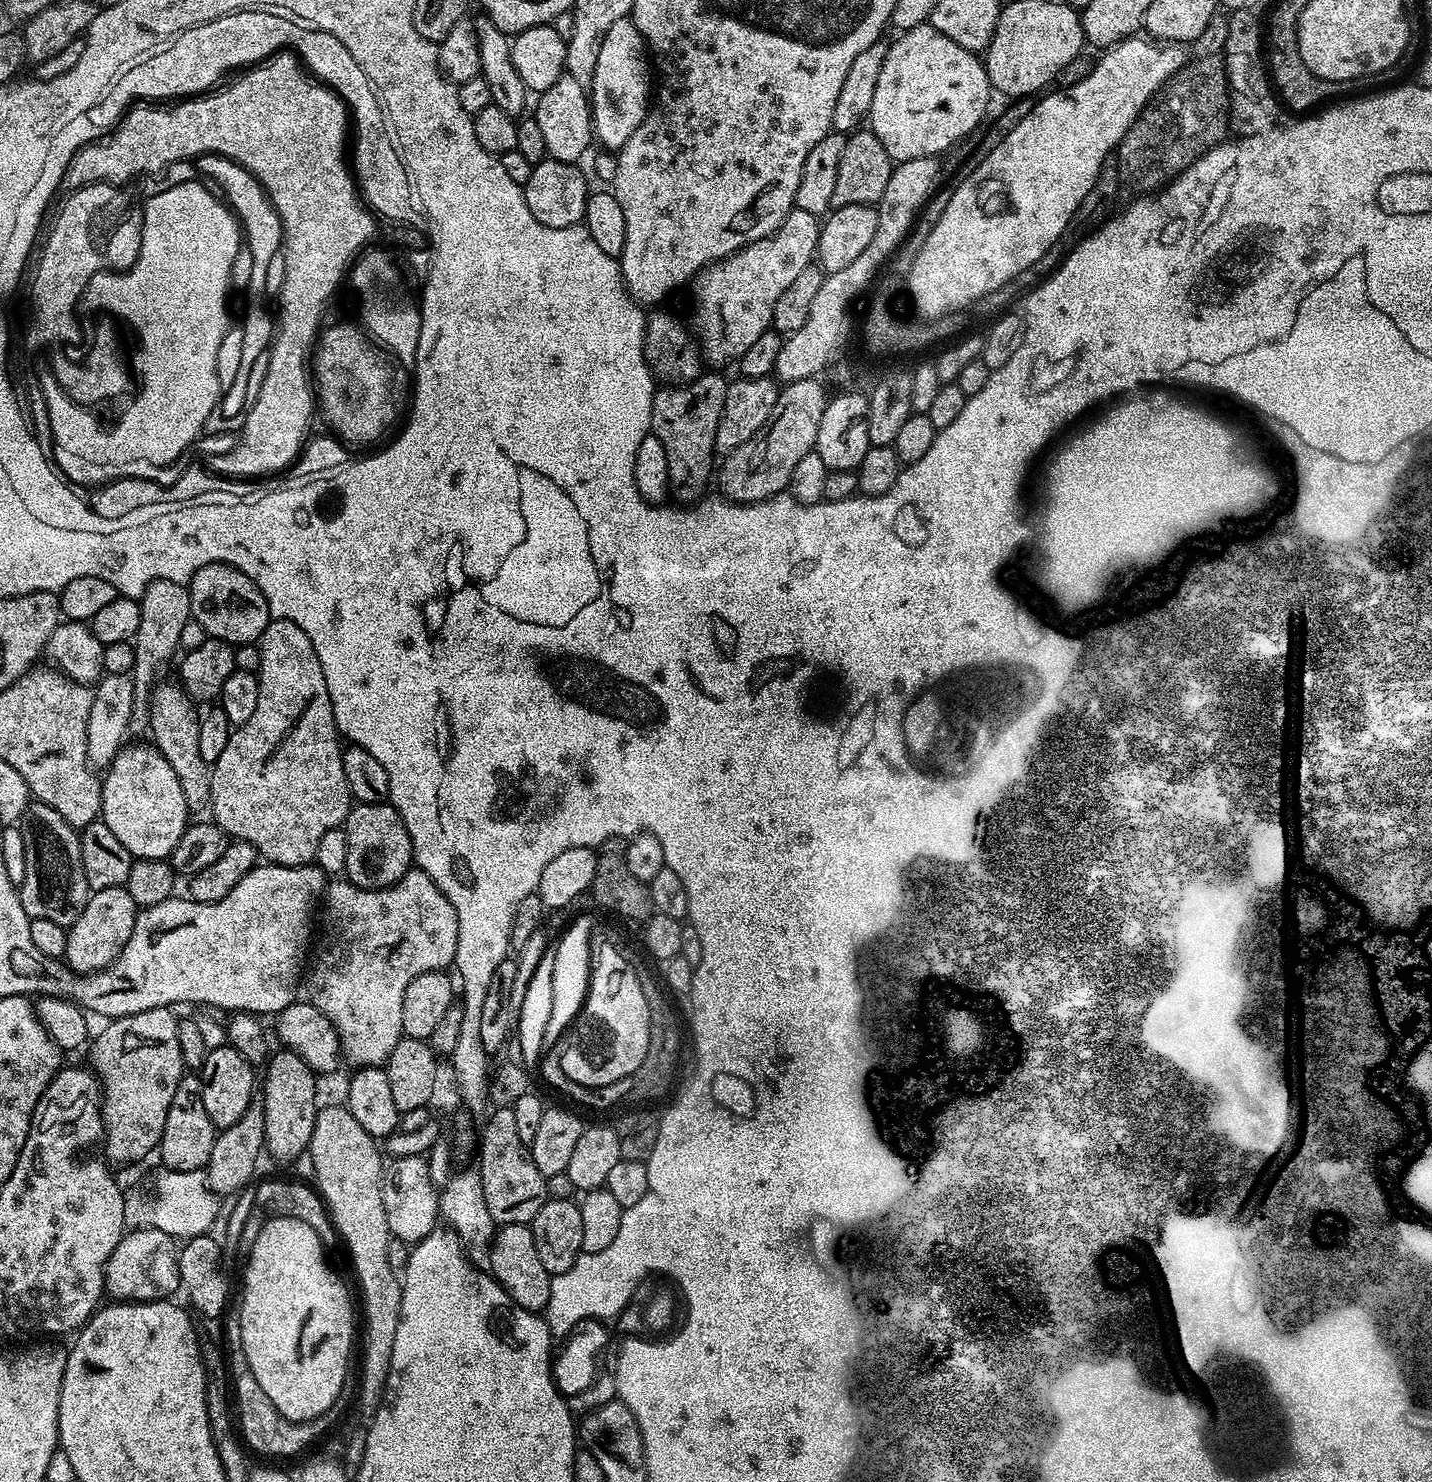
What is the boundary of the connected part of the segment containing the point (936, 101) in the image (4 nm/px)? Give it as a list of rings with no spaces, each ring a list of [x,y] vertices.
[[[931,22],[901,31],[897,36],[900,37],[894,42],[891,41],[886,54],[886,62],[882,62],[882,70],[878,73],[878,87],[874,89],[874,102],[870,102],[867,123],[870,125],[870,131],[878,138],[878,142],[882,142],[882,146],[886,146],[886,154],[890,154],[893,162],[922,158],[923,156],[939,157],[940,152],[954,147],[963,136],[970,135],[983,122],[984,115],[988,112],[988,92],[993,91],[993,86],[988,80],[988,69],[985,61],[977,53],[958,46],[958,42],[950,42],[950,38],[946,38],[946,34],[938,31]]]

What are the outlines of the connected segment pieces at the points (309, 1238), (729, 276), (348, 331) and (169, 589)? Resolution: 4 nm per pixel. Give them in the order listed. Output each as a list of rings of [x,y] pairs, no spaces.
[[[298,1218],[293,1220],[277,1220],[275,1223],[270,1223],[268,1228],[264,1229],[258,1246],[247,1249],[248,1265],[244,1268],[244,1288],[242,1295],[244,1296],[244,1321],[238,1325],[240,1332],[240,1348],[244,1351],[243,1363],[254,1374],[254,1378],[258,1382],[258,1386],[262,1386],[262,1394],[266,1394],[266,1398],[270,1398],[270,1402],[274,1405],[282,1415],[288,1420],[290,1418],[314,1418],[316,1412],[324,1412],[324,1408],[328,1408],[328,1404],[332,1404],[332,1396],[336,1396],[336,1390],[345,1391],[348,1380],[348,1359],[352,1356],[352,1335],[357,1335],[358,1320],[352,1317],[352,1300],[350,1296],[349,1285],[341,1284],[345,1282],[341,1274],[335,1272],[328,1265],[328,1260],[324,1257],[326,1247],[318,1238],[318,1234],[314,1232],[306,1224],[299,1221]]]
[[[795,207],[778,231],[764,240],[747,244],[725,260],[709,264],[691,281],[692,312],[696,315],[694,332],[698,337],[703,359],[712,363],[709,365],[720,366],[716,364],[724,364],[727,360],[735,361],[746,350],[750,350],[757,338],[762,338],[762,334],[772,328],[774,306],[778,298],[782,298],[782,290],[786,290],[786,286],[790,286],[790,282],[794,282],[794,278],[798,278],[798,274],[802,274],[802,270],[813,263],[820,237],[820,225],[821,221],[817,216]]]
[[[355,323],[352,324],[332,324],[323,329],[319,333],[318,339],[314,345],[314,355],[310,360],[310,372],[314,377],[314,396],[318,401],[318,412],[324,415],[324,420],[329,424],[331,431],[335,433],[337,437],[345,445],[353,446],[352,444],[372,444],[375,440],[380,440],[388,431],[392,428],[392,423],[396,419],[403,417],[405,415],[406,409],[410,404],[410,372],[405,365],[400,363],[400,359],[397,356],[392,355],[383,344],[376,343],[371,336],[368,335],[367,331],[363,327],[357,326]]]
[[[155,580],[146,586],[138,601],[138,615],[135,617],[136,635],[131,641],[134,650],[134,666],[130,673],[132,689],[134,690],[134,706],[130,710],[129,733],[133,737],[149,731],[150,706],[152,705],[152,691],[157,684],[165,679],[164,671],[172,659],[177,659],[181,651],[180,639],[186,622],[192,619],[192,603],[185,585],[169,580]]]

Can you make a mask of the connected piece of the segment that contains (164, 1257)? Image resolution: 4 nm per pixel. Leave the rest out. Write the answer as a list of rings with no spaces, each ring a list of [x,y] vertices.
[[[151,1226],[131,1229],[114,1248],[107,1260],[104,1275],[107,1295],[118,1302],[144,1303],[173,1297],[173,1293],[181,1289],[179,1253],[175,1239]]]

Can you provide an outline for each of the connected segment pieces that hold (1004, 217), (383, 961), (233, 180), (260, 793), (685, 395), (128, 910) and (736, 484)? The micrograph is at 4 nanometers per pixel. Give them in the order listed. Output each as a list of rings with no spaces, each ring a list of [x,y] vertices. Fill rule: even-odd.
[[[1129,38],[1121,40],[1118,44],[1113,44],[1101,55],[1104,57],[1081,80],[1074,81],[1069,88],[1060,88],[1057,92],[1049,91],[1047,94],[1041,95],[1037,99],[1041,100],[1021,120],[1019,117],[1013,123],[1010,131],[1004,134],[1004,144],[1000,144],[1000,148],[996,148],[996,153],[988,156],[985,164],[979,163],[975,170],[967,173],[963,177],[965,180],[956,189],[951,189],[946,202],[946,210],[942,210],[942,218],[938,218],[938,222],[930,230],[923,250],[918,254],[918,258],[914,258],[914,266],[908,269],[906,292],[912,295],[912,304],[916,307],[917,317],[923,318],[925,321],[937,320],[952,312],[967,309],[969,307],[967,304],[972,304],[975,300],[980,300],[983,296],[998,291],[1003,284],[1010,283],[1015,276],[1022,275],[1027,268],[1032,268],[1040,259],[1045,259],[1048,253],[1048,242],[1057,238],[1057,232],[1064,228],[1066,210],[1070,206],[1080,204],[1080,196],[1084,196],[1084,192],[1088,192],[1088,184],[1092,184],[1092,176],[1096,176],[1096,168],[1100,168],[1100,160],[1104,160],[1104,152],[1108,152],[1108,148],[1112,148],[1112,144],[1116,144],[1119,132],[1124,132],[1126,118],[1134,118],[1143,113],[1144,104],[1151,102],[1152,95],[1157,95],[1163,84],[1168,79],[1175,77],[1189,63],[1189,53],[1181,45],[1171,42],[1153,42],[1148,38],[1140,39]]]
[[[417,866],[389,888],[359,888],[347,878],[327,885],[322,893],[324,913],[318,916],[318,935],[314,940],[312,965],[306,968],[307,1003],[312,1004],[334,1026],[340,1039],[343,1059],[356,1068],[378,1068],[388,1063],[388,1055],[404,1036],[402,998],[406,986],[418,974],[439,972],[455,961],[458,946],[458,918],[454,906]]]
[[[205,154],[195,157],[194,163],[197,173],[205,181],[215,185],[222,193],[223,199],[232,209],[242,229],[243,239],[246,241],[253,258],[253,274],[250,275],[247,289],[256,292],[262,291],[268,284],[268,267],[271,266],[275,256],[277,259],[284,238],[284,227],[280,225],[280,216],[272,205],[272,200],[265,194],[263,186],[256,181],[254,174],[250,174],[250,170],[246,170],[229,156]]]
[[[269,619],[258,645],[261,652],[258,707],[250,722],[229,735],[226,750],[222,750],[211,765],[211,819],[229,837],[253,844],[265,861],[299,868],[301,864],[315,861],[324,835],[343,825],[354,801],[342,770],[342,737],[336,730],[326,678],[310,638],[306,638],[302,626],[294,626],[294,622]]]
[[[705,371],[696,380],[689,384],[677,384],[675,386],[664,386],[657,391],[652,398],[652,430],[651,435],[662,442],[666,449],[666,462],[670,466],[668,475],[668,486],[673,497],[677,496],[680,502],[695,502],[705,495],[704,487],[708,479],[713,479],[714,464],[712,468],[712,456],[716,452],[716,431],[718,422],[724,417],[724,403],[726,402],[726,390],[729,381],[719,376],[719,371]]]
[[[125,887],[92,892],[82,914],[78,914],[73,924],[67,925],[68,937],[63,963],[77,974],[101,972],[108,968],[116,961],[118,954],[122,954],[126,942],[130,942],[137,915],[137,904],[130,898]]]
[[[813,378],[783,385],[772,419],[758,430],[754,438],[750,438],[750,442],[742,442],[738,450],[723,457],[724,465],[718,468],[719,491],[727,499],[735,500],[737,504],[756,504],[781,495],[791,485],[794,466],[815,449],[818,426],[822,426],[822,414],[828,405],[829,397],[824,396],[820,382]]]

